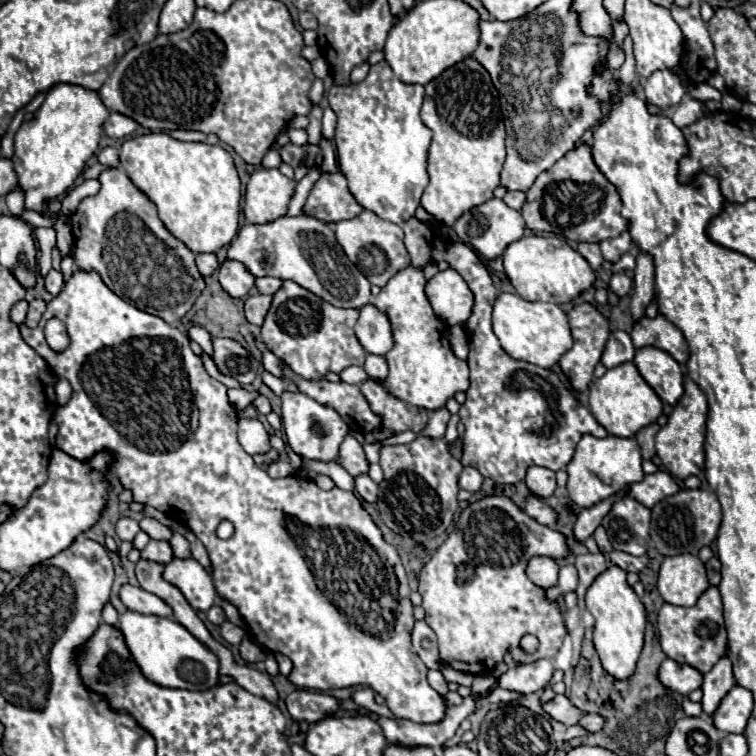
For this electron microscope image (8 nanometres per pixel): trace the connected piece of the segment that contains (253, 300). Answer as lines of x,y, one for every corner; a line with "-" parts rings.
264,294
248,296
248,298
246,298
246,304
244,304
244,308
246,308
246,320
248,320
250,324
262,326
264,316
266,316
270,304
272,304
272,296
264,296

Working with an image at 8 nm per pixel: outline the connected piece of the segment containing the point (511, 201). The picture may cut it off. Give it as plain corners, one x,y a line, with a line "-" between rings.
506,192
504,202
514,210
522,210
522,206
526,202
526,194
524,192

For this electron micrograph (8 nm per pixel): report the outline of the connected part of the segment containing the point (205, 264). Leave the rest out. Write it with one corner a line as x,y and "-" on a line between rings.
198,254
196,256
196,266
202,276
210,276
220,264
216,260
216,254

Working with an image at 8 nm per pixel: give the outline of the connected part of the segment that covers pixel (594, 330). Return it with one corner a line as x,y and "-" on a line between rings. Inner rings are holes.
588,302
576,304
570,312
568,312
568,320
570,320
570,328
572,328
572,336
574,336
574,346
560,358
560,368
562,372
568,376
570,384
574,390
582,392
588,388
588,384
592,382
592,372
594,366
600,362
606,340
610,336
610,322
606,316
602,316
602,312

